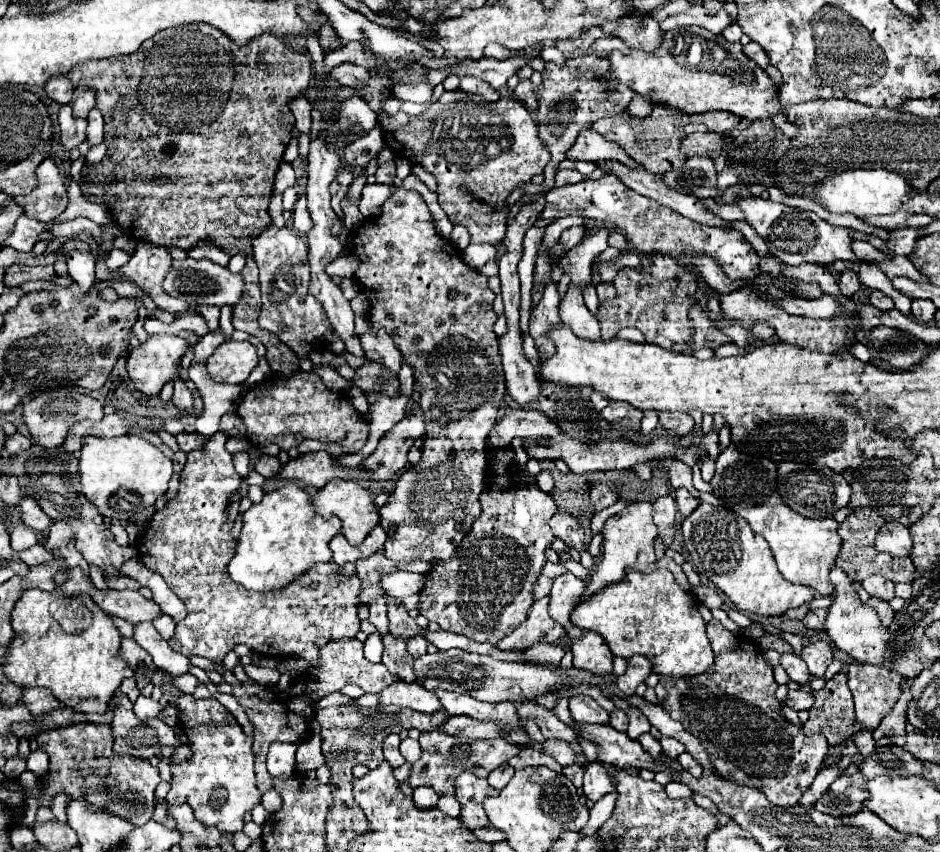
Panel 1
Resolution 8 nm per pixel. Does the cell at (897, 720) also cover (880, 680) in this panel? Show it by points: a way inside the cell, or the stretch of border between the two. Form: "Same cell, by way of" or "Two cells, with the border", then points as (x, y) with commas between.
Two cells, with the border (873, 731), (881, 724), (881, 721), (884, 720), (887, 713), (899, 700), (903, 677)

